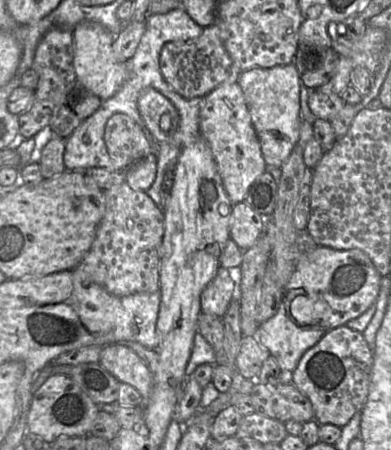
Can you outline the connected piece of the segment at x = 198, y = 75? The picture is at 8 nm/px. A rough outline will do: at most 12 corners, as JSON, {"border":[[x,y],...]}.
{"border":[[215,23],[166,43],[160,69],[186,99],[242,73]]}

